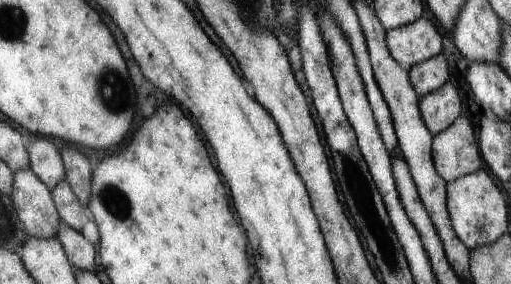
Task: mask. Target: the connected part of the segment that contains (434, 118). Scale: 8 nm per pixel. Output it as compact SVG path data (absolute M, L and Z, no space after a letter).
M448 81L443 87L421 97L420 111L424 123L432 131L433 136L447 130L461 114L461 100L453 84Z

